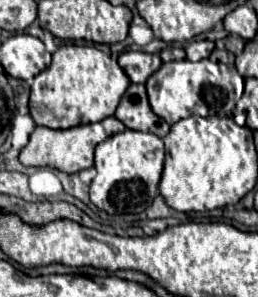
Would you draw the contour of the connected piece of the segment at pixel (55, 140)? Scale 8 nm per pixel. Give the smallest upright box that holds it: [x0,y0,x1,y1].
[20,117,124,173]

